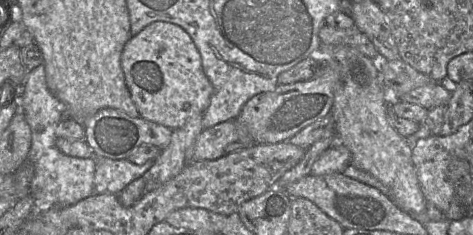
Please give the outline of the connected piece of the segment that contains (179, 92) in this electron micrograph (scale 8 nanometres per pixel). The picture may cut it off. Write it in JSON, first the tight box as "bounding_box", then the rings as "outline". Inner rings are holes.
{"bounding_box":[121,22,213,130],"outline":[[[152,22],[132,36],[124,46],[121,66],[131,97],[146,120],[175,130],[209,107],[213,85],[204,73],[193,39],[177,24]]]}

